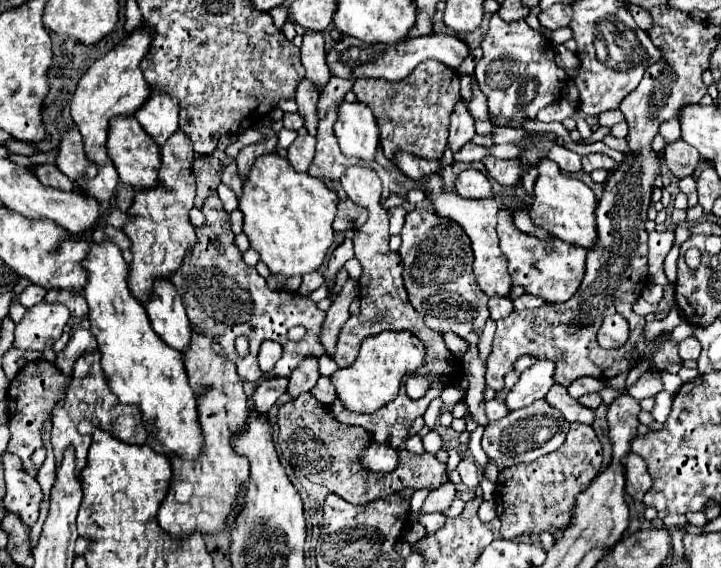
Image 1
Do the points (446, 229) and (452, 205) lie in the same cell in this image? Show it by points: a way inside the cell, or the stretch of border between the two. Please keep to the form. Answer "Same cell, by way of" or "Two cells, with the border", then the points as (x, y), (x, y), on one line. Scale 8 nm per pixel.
Two cells, with the border (435, 212), (440, 217), (457, 222), (469, 237), (470, 245), (474, 252), (473, 272), (481, 290), (489, 297)

